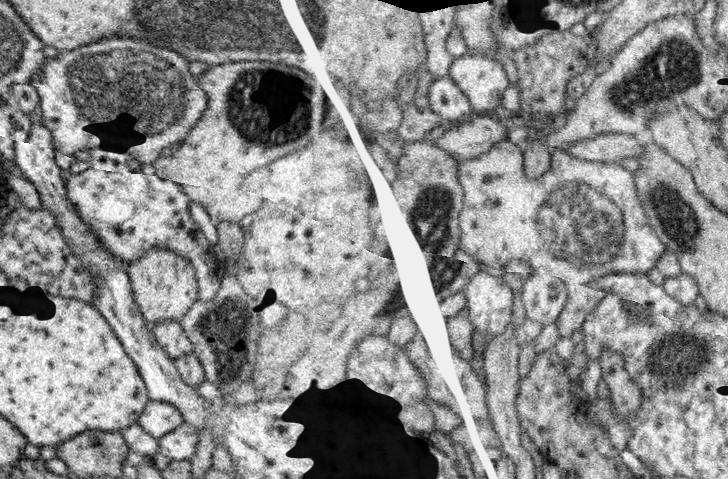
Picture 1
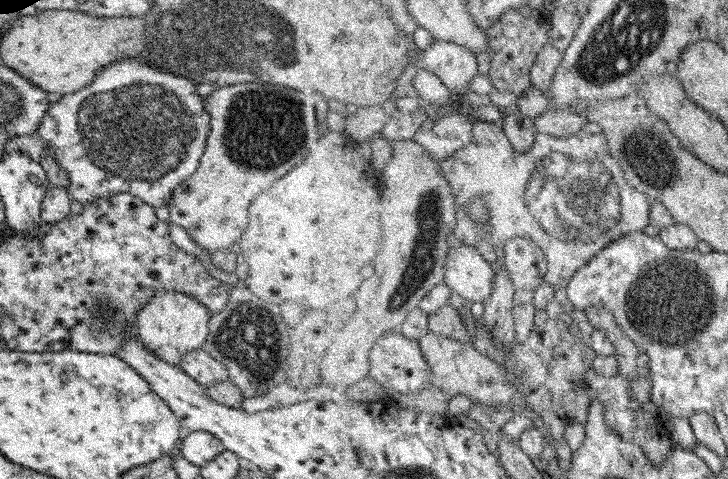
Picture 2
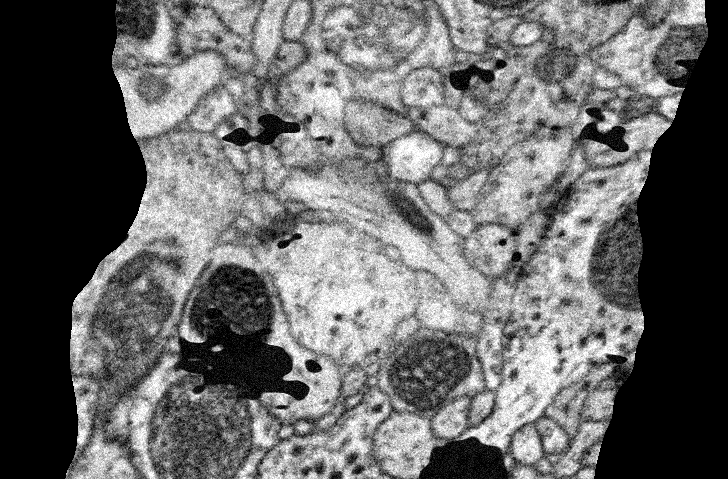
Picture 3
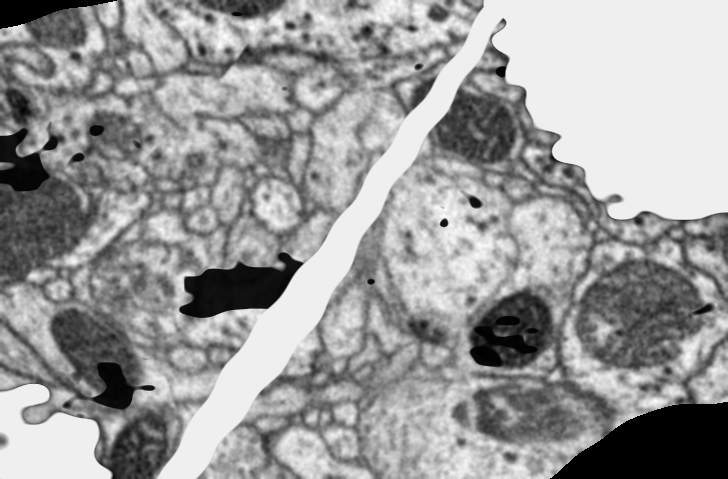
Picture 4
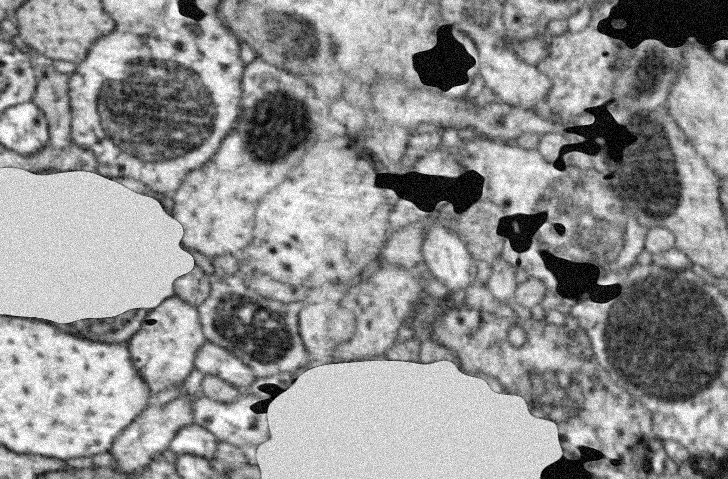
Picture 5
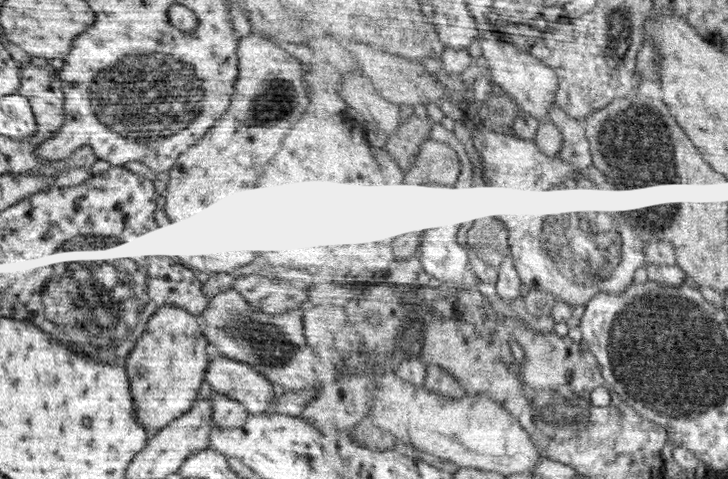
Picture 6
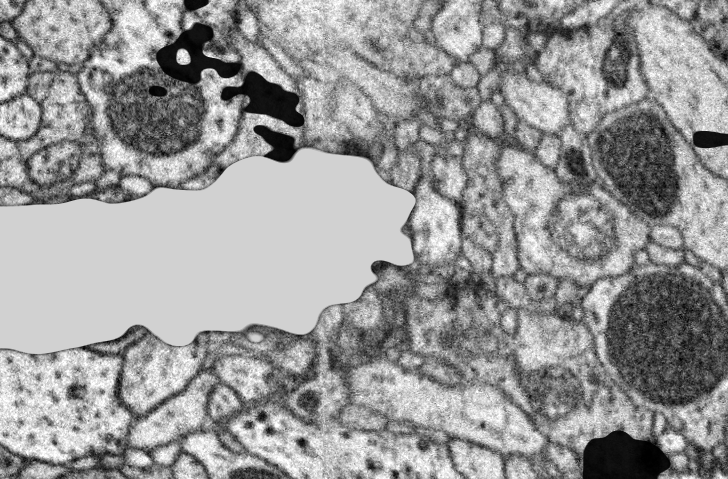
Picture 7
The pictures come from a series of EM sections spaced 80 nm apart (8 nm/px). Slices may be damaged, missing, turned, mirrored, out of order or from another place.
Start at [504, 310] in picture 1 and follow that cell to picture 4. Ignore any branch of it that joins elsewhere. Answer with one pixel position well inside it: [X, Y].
[279, 206]

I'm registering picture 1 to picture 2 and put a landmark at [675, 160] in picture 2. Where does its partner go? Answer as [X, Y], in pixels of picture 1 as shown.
[693, 207]

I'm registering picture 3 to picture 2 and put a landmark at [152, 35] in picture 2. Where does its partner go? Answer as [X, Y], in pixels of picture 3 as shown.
[113, 393]

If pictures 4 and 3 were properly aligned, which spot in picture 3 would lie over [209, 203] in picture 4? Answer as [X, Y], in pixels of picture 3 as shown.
[435, 99]

